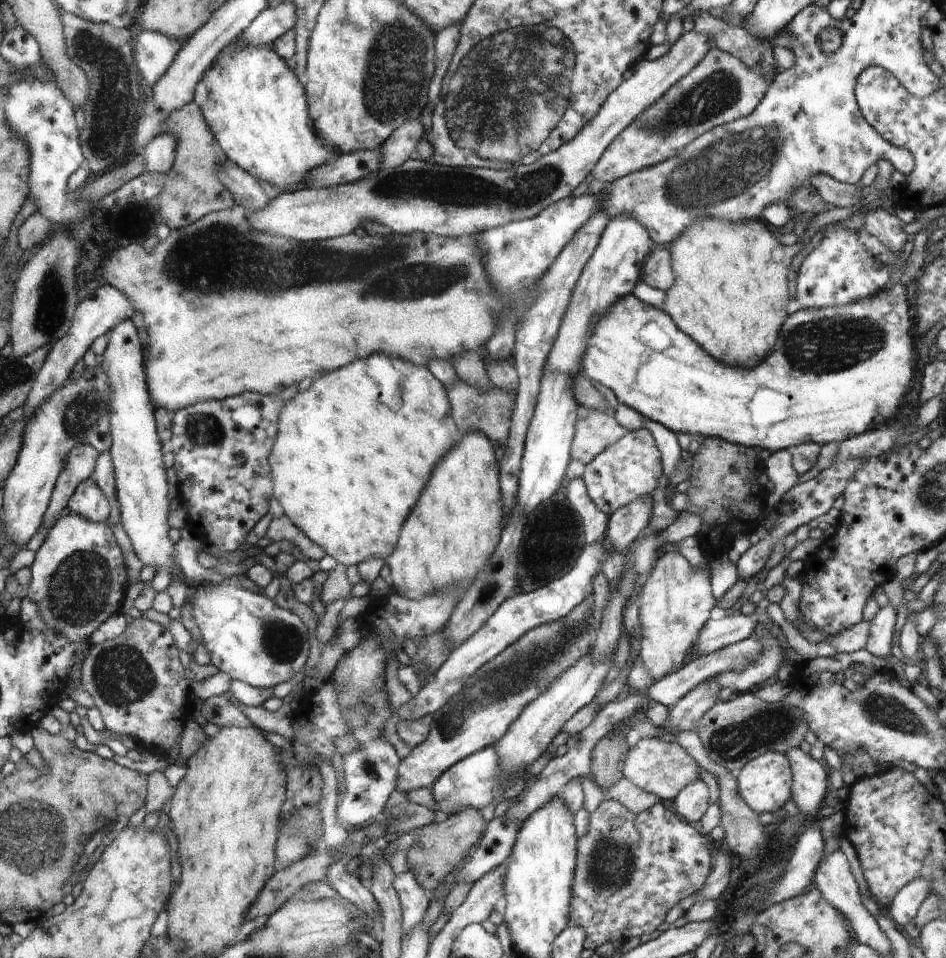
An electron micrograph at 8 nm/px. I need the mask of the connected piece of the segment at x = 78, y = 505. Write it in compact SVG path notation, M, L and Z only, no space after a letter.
M95 477L80 484L70 500L69 509L72 513L88 516L88 520L96 522L108 522L112 518L112 502L108 498L108 492L102 490Z

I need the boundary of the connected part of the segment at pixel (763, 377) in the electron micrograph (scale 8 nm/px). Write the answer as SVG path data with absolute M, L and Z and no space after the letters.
M900 280L895 283L889 281L874 296L856 300L856 302L846 304L846 306L806 308L792 313L792 316L788 316L783 324L777 347L756 368L734 368L732 365L722 364L711 353L706 352L703 345L696 344L696 341L692 340L688 333L680 329L672 318L668 316L668 313L640 302L634 295L624 295L624 298L620 299L611 308L611 312L604 316L603 322L596 328L596 334L592 336L591 343L588 344L588 350L584 352L583 367L580 368L580 373L586 375L592 382L598 382L598 384L610 388L619 403L626 404L626 406L633 408L646 419L657 422L676 434L683 432L692 436L701 434L713 436L731 441L734 444L766 449L771 453L783 451L784 449L807 442L815 442L820 445L842 442L850 437L877 429L882 420L886 420L888 416L892 416L898 410L898 404L904 400L904 394L906 394L906 390L912 384L912 378L914 378L912 366L914 366L916 356L914 356L914 350L912 350L912 338L910 338L910 326L912 324L910 324L910 318L908 318L908 300L906 300L906 290L904 288L906 288L906 285L902 284Z

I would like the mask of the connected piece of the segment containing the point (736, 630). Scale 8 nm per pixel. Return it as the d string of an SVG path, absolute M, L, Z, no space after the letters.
M737 614L724 616L718 620L711 620L699 633L698 642L692 648L692 656L688 660L706 656L725 646L732 646L741 640L746 640L754 633L757 618L755 615L745 616Z

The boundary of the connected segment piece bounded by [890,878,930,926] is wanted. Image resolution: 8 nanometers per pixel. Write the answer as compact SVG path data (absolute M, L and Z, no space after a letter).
M924 878L912 880L910 884L907 884L895 896L891 904L892 921L897 922L900 926L908 924L916 916L920 904L923 904L924 898L929 895L928 892L930 892L930 882Z

